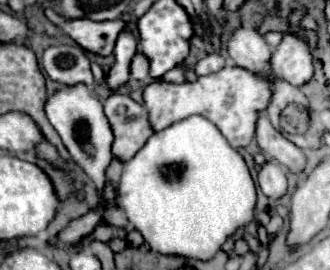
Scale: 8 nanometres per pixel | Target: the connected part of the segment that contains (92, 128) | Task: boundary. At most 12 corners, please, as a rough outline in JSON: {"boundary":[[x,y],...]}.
{"boundary":[[86,84],[48,96],[50,124],[102,194],[114,154],[102,102]]}

